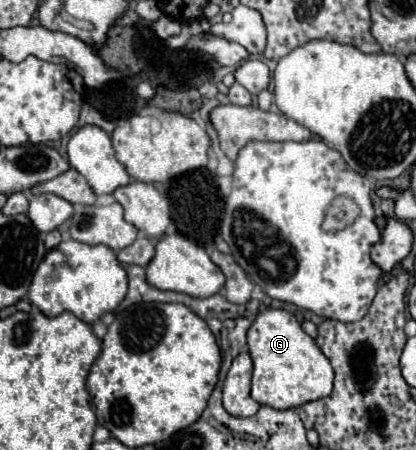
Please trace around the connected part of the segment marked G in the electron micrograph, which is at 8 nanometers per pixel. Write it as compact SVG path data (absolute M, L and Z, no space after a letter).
M263 307L247 333L247 345L253 359L251 397L273 409L293 409L307 401L323 399L333 389L333 367L321 353L297 317L285 309Z

